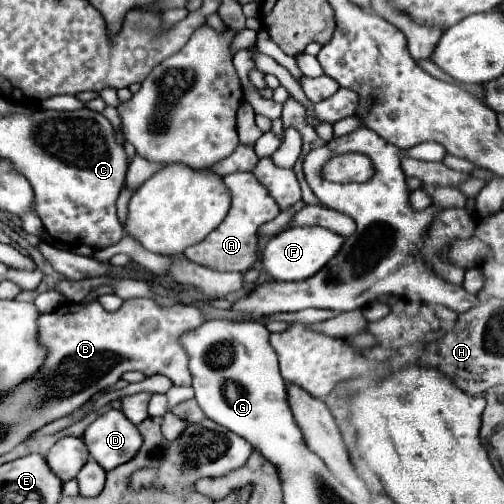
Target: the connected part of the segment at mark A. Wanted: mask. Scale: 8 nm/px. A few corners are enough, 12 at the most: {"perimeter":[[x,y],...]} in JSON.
{"perimeter":[[250,172],[224,176],[232,208],[184,252],[218,272],[258,262],[258,228],[280,208]]}

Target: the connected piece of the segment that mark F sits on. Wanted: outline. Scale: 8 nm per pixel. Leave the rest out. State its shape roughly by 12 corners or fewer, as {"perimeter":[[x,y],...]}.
{"perimeter":[[320,226],[288,228],[262,264],[274,280],[304,280],[324,268],[344,238]]}

